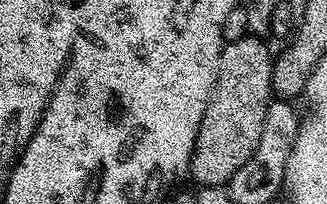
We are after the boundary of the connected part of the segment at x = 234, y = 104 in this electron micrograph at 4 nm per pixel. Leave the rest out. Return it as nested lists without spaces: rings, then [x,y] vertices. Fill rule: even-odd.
[[[248,36],[241,40],[233,40],[224,45],[219,53],[219,67],[215,73],[215,87],[211,93],[209,104],[205,108],[205,116],[199,125],[195,147],[191,153],[189,174],[199,181],[200,187],[218,186],[226,187],[231,177],[257,152],[257,143],[261,140],[261,128],[265,124],[265,112],[273,101],[271,93],[271,63],[272,51],[267,51],[267,46],[262,37]]]

